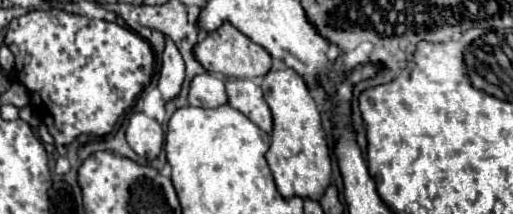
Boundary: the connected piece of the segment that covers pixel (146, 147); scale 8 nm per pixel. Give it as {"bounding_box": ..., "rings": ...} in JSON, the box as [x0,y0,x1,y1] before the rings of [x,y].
{"bounding_box":[126,112,164,160],"rings":[[[134,112],[128,120],[126,140],[138,156],[152,160],[164,146],[164,130],[154,118],[146,116],[144,112]]]}

